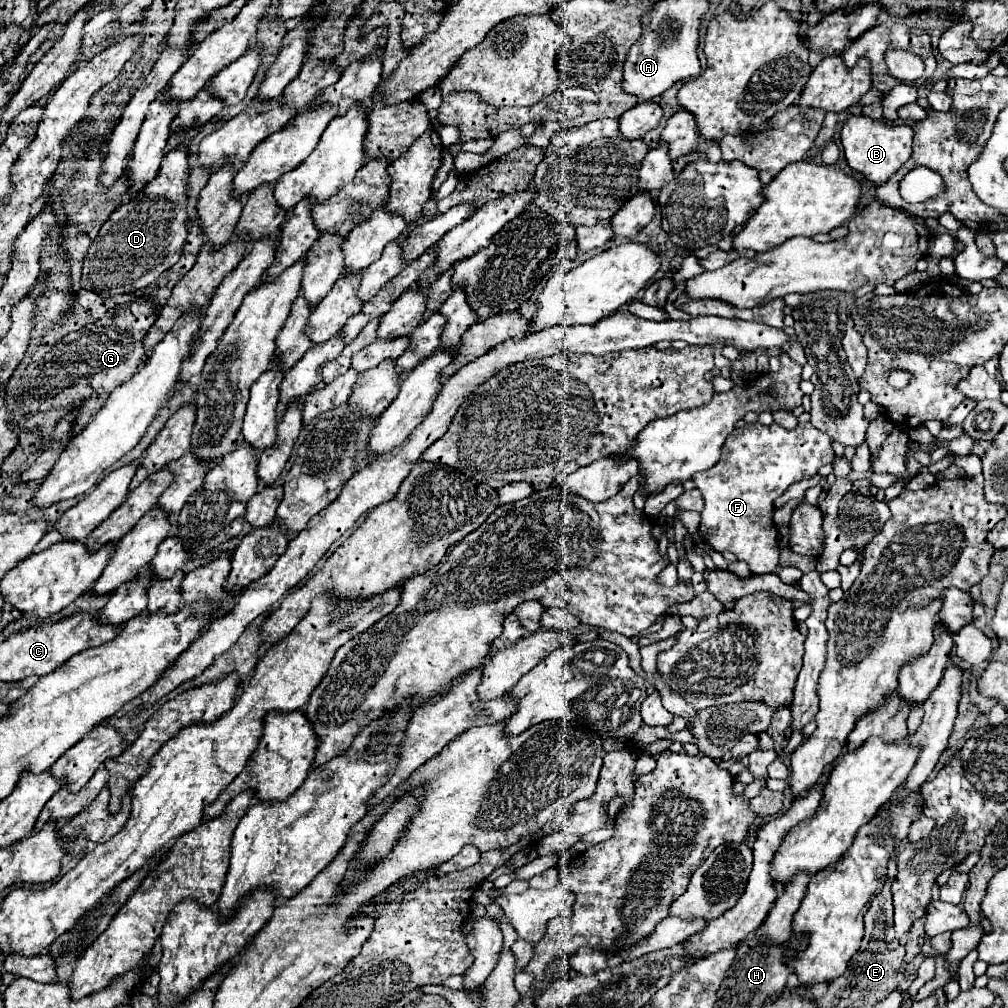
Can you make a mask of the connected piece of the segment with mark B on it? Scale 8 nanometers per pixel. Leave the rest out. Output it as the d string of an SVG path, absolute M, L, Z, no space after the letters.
M849 116L841 130L841 144L849 168L863 174L873 186L881 186L911 158L913 130L909 126L895 126L891 122L871 120L867 116Z

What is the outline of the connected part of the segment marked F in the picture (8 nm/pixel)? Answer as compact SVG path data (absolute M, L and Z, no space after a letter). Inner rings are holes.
M755 422L733 430L721 448L717 466L693 478L705 500L699 526L703 540L717 552L733 552L737 560L747 562L753 574L775 574L779 542L773 524L773 502L791 484L811 478L823 464L831 464L833 456L831 438L809 422L797 424L793 430L785 430L775 422L771 426Z

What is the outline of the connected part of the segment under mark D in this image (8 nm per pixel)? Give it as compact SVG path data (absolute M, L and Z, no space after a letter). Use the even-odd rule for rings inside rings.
M171 150L163 158L159 174L145 186L145 190L109 216L83 260L81 288L101 294L103 298L131 294L153 284L159 274L177 262L187 230L187 160L189 154L185 150Z

